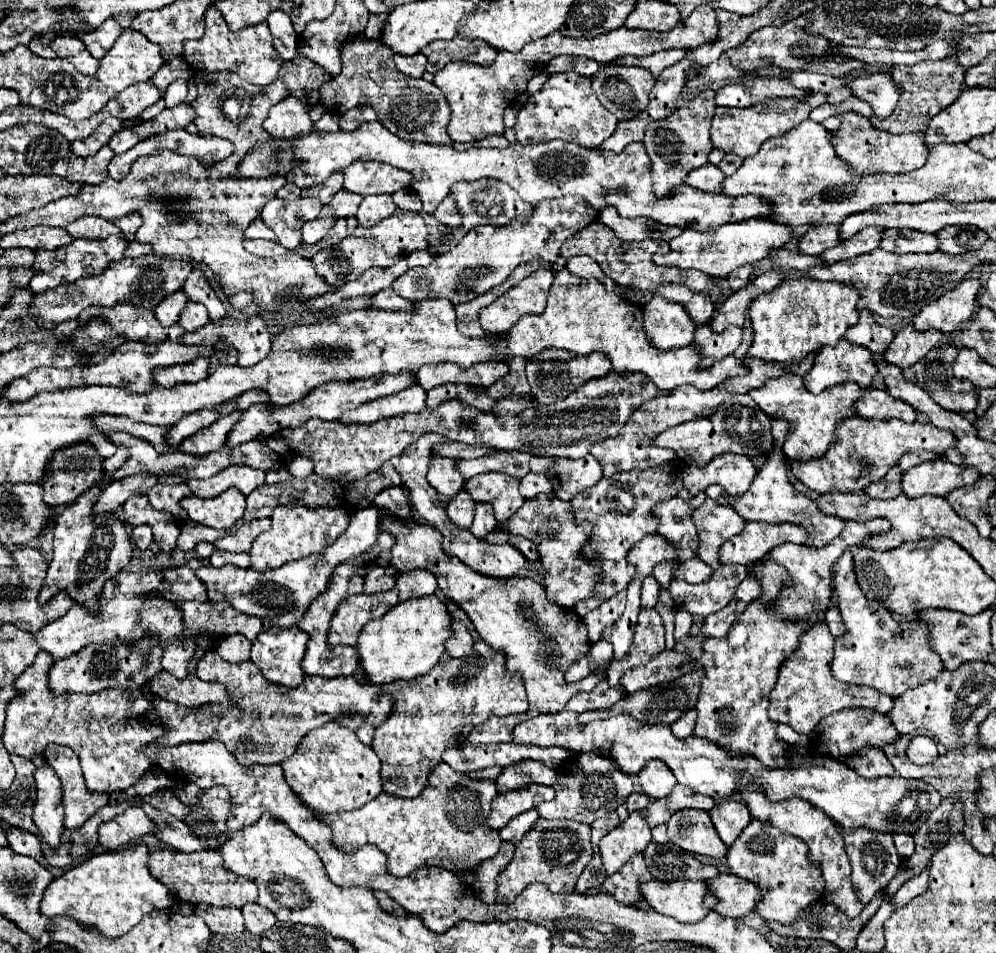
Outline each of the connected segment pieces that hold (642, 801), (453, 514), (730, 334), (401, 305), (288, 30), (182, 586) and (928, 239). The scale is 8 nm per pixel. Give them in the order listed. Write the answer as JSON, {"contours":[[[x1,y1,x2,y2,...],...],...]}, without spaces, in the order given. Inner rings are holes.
{"contours":[[[640,792,630,794,630,798,626,800,626,804,628,804,628,810,630,810,630,812,636,812,636,810,646,808,646,804,648,804,648,802,650,802,650,798,648,798,646,794,640,794]],[[460,490,448,504,446,508,448,518,454,522,458,528,470,528,472,516,474,516,474,500,466,490]],[[698,326,694,334,694,344,702,354,702,366,710,366,716,360,730,356,742,342,742,328,728,328,724,332,714,332,710,326]],[[386,288,386,290,378,292,372,298,372,306,382,308,382,310,408,310,410,312,410,302,404,300,402,296,398,296,392,288]],[[274,10,268,20,272,36,274,36,274,48,278,50,278,54,284,60,290,60,296,56,296,42,298,42,298,34,294,34,294,26,292,20,286,12,282,10]],[[188,560,178,568,164,568,160,570,166,580,170,580,170,576,176,576,176,580,170,580,170,592,162,592,158,596,164,596,166,600,176,600,176,602,184,602,184,600,208,600,206,598,206,586,202,586,202,580,196,576,196,568,206,564,204,560]],[[886,230,882,234,882,248,896,254,908,252,936,252,936,234,922,234,916,230]]]}

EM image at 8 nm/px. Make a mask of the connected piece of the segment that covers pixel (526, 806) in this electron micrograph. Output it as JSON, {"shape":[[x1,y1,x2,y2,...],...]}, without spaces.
{"shape":[[528,786,524,790,514,790,510,794,498,794,490,806,488,826,492,830,504,828,514,816,536,808,544,800,554,800,554,788,550,786]]}

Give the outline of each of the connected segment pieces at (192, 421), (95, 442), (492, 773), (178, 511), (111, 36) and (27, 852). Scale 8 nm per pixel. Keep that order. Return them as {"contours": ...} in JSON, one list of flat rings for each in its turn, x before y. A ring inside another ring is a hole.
{"contours":[[[226,402,222,404,222,412,214,412,214,410,200,410,200,412,194,412,194,414,188,414,182,418,182,422,174,424,172,426,172,432,168,434,168,444,170,446,180,446,182,440,194,436,196,432,206,428,218,420,218,416,226,416,230,414,232,410,232,402]],[[98,432,98,434,90,436,90,438,84,438,84,442,92,444,92,446,98,450,98,454,100,454,100,458,102,458,102,460,110,458,112,454,116,454,114,444,112,444,112,442,110,442,110,438,108,438,108,436,104,436,102,432]],[[492,766,492,768,480,770,480,772,470,772,468,776,470,776,472,780,496,780,500,772,502,772,502,768,500,768,500,766]],[[160,482,148,492,148,498,150,498,150,504,154,506,154,510,184,518,186,512,182,510,180,500,190,494,192,494,192,490,186,484,162,484]],[[110,18,110,20,106,20,98,30,92,30,92,32,82,32,82,34,72,34,72,36,78,36,84,44,86,44,86,48,88,48,88,52,94,56,94,58,104,58,106,56,106,52,112,48,112,44,118,40,118,36,122,34,122,28,120,28,120,24,114,20,114,18]],[[14,828,14,830,8,830,6,836,8,836,8,844,10,844,10,848,14,852,24,854,24,856,32,856,38,862,44,860,42,850,40,850,40,840,34,834,30,834,26,830,16,830]]]}

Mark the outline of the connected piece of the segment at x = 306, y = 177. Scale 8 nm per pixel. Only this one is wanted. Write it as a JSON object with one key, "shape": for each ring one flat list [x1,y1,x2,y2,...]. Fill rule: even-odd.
{"shape":[[362,122,354,132,338,130,334,134,326,132,308,132,300,138,290,140,294,144,294,168,284,178,288,182,304,186,322,184,334,170,344,170,356,160,376,160,386,162,396,168,408,170,414,174,412,188,420,196,424,204,424,212,434,212,434,208,446,198,450,188,456,182,474,182,480,178,496,178,512,186,522,200,530,204,538,204,546,198,562,198,566,194,582,196,592,208,602,210,604,206,612,204,622,216,638,218,648,216,666,226,678,228,694,228,698,232,714,230,722,224,742,222,748,218,770,216,770,202,762,202,762,198,750,196,726,196,726,194,706,194,702,190,694,190,690,186,682,186,674,198,658,200,652,190,652,170,650,158,644,150,642,142,632,142,626,146,622,154,602,154,598,150,582,148,572,142,550,140,542,144,514,144,506,150,498,148,468,148,468,150,454,150,452,146,438,146,438,144,424,144,424,142,410,142,402,140,380,122],[624,186,628,192,624,198,602,198,602,188,620,188]]}

